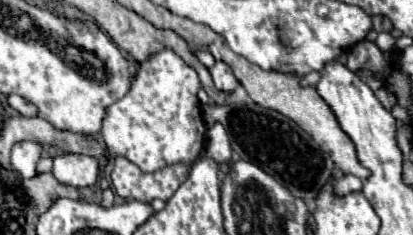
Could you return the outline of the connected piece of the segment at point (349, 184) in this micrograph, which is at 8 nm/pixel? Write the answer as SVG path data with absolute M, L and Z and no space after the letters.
M344 176L344 178L340 178L340 180L334 184L334 190L336 190L338 194L346 194L346 192L360 190L362 184L364 184L364 180L358 178L358 176Z

